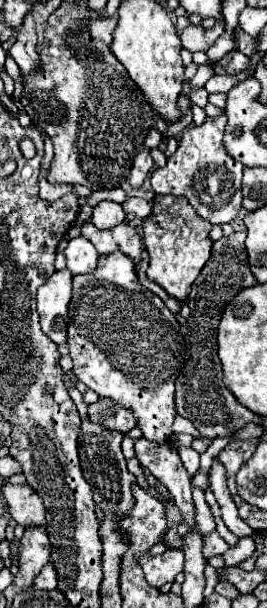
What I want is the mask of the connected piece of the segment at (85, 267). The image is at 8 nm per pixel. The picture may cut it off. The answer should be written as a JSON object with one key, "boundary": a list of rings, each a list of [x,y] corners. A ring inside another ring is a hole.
{"boundary":[[[76,237],[70,239],[66,249],[64,249],[66,261],[68,261],[68,269],[72,275],[80,275],[80,273],[90,273],[92,269],[96,269],[96,261],[98,261],[98,251],[96,247],[86,239],[86,237]]]}

